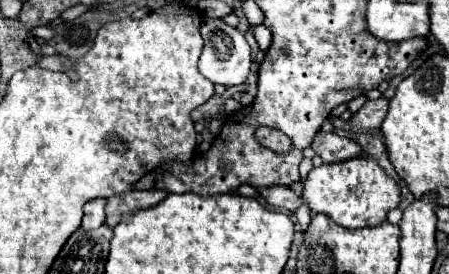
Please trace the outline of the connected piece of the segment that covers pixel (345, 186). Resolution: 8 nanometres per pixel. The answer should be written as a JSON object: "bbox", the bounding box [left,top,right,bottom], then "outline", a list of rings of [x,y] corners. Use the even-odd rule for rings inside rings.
{"bbox":[303,157,399,229],"outline":[[[357,157],[343,163],[313,167],[303,181],[303,201],[309,205],[311,215],[327,215],[341,227],[361,229],[377,227],[387,219],[387,213],[399,207],[399,187],[371,157]]]}

